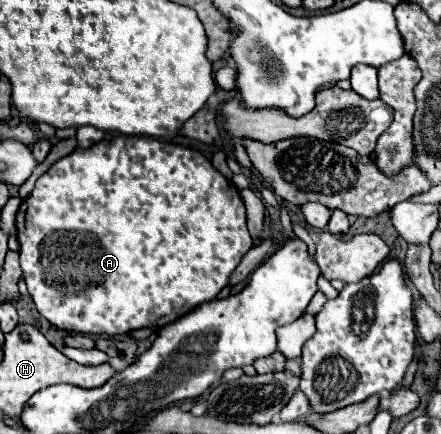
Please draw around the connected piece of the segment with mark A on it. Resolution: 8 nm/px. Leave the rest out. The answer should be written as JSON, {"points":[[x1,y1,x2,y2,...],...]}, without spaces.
{"points":[[117,136,113,140,101,140,85,150,77,148,69,156,57,160,37,180,33,192,21,202,21,208,17,212,17,240,21,244,19,254,21,254,23,278,37,306,37,312,61,330,81,334,107,334,107,336,121,336,137,328,157,330,185,316,195,306,215,300,217,294,229,284,229,278,233,270,239,266,243,254,253,246,239,190,229,182,229,194,227,194,227,178,213,168,211,160,187,146,149,136]]}

